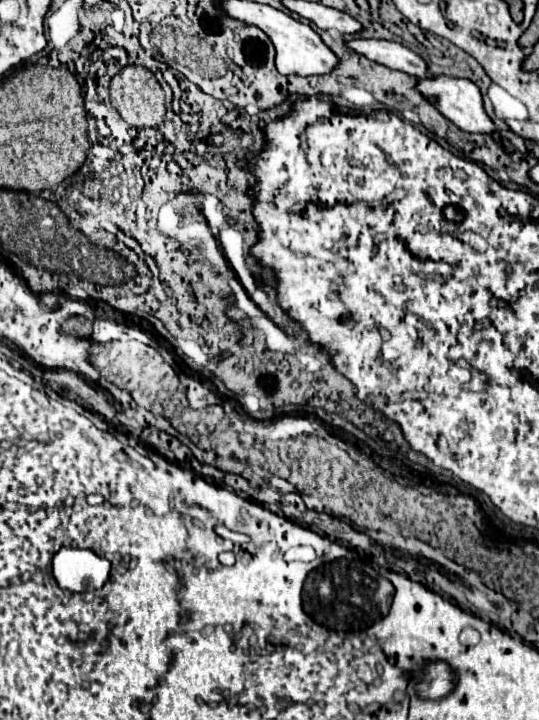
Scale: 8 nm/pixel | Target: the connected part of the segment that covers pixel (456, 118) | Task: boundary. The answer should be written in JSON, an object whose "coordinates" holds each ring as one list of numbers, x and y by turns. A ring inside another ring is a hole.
{"coordinates":[[435,75,431,81,419,81,419,89,439,105,439,111,467,133,491,135,497,131,491,117,485,113,481,89,469,79,453,79]]}

